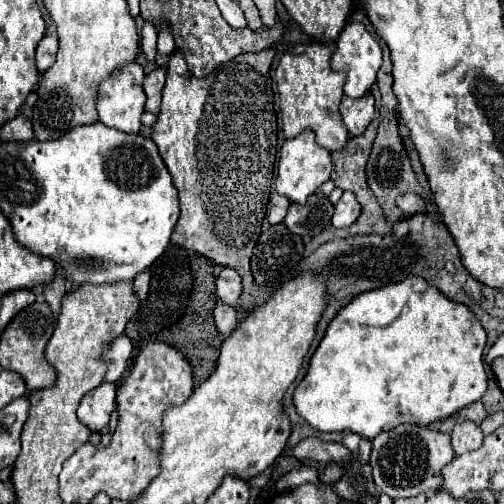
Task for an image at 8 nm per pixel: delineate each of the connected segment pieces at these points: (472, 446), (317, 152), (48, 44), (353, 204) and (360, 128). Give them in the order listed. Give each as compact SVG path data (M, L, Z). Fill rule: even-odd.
M463 420L459 424L455 424L453 432L451 432L451 442L453 442L453 450L455 454L465 454L471 450L477 450L483 444L483 432L475 422Z
M305 130L303 134L285 140L281 154L279 154L279 168L277 168L277 180L275 180L275 188L281 196L289 198L295 204L305 204L307 196L313 194L323 182L329 180L329 174L333 170L331 164L331 154L321 148L315 140L315 134L311 130Z
M47 34L37 48L37 68L39 72L45 72L49 66L53 66L55 62L55 54L59 50L59 42L55 34Z
M343 192L339 204L335 206L335 214L333 214L333 226L335 228L347 228L349 224L353 224L361 214L361 206L355 198L353 192Z
M365 94L361 98L343 96L339 108L351 136L361 136L375 116L375 100L371 94Z

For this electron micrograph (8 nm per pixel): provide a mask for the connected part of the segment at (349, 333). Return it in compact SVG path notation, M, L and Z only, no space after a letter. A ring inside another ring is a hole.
M411 276L411 278L405 278L403 282L387 284L383 288L359 294L353 302L349 302L349 306L341 308L341 312L337 312L337 316L327 326L325 336L321 338L315 354L311 356L311 362L309 362L305 378L301 380L301 384L297 386L297 390L293 394L295 410L297 410L297 414L303 416L305 422L309 422L311 428L315 428L319 432L355 432L355 434L359 434L359 436L363 436L367 440L373 440L377 434L381 434L385 430L393 430L399 424L427 426L427 424L431 424L435 420L449 418L455 412L459 412L461 408L469 406L471 402L477 402L483 396L485 388L487 388L487 374L485 374L485 368L483 368L485 340L487 340L487 334L485 334L481 322L469 312L469 308L465 304L457 304L457 302L449 300L437 288L427 284L421 276Z

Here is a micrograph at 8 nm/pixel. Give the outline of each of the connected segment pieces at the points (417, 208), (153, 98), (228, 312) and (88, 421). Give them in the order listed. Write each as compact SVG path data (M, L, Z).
M405 194L405 196L397 198L397 208L409 218L415 214L425 214L425 202L417 194Z
M155 68L153 72L149 72L145 76L143 88L145 88L145 94L147 94L147 104L145 104L145 110L147 112L159 114L163 84L165 84L165 68Z
M217 302L215 304L215 310L213 310L213 318L215 318L215 326L221 334L229 336L237 324L239 324L239 318L237 318L237 310L233 310L233 306L227 306L223 302Z
M107 382L85 394L77 410L81 424L85 424L91 432L103 430L109 424L111 412L115 408L115 394L117 394L117 386Z

